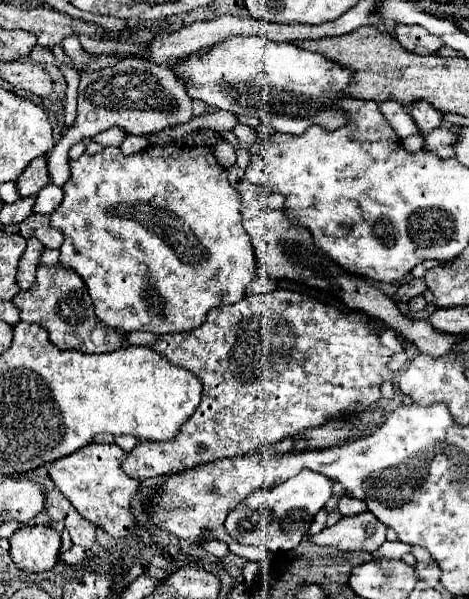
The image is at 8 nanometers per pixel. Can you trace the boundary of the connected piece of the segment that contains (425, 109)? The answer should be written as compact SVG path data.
M414 102L414 104L410 104L408 110L410 110L414 124L418 126L418 130L422 134L428 134L434 128L442 126L442 112L434 110L428 102Z

